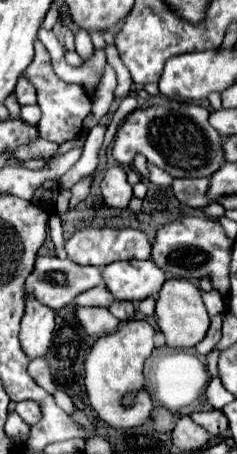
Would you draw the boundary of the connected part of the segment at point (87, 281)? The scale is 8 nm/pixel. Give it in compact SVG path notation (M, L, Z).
M38 257L36 267L26 279L26 293L34 293L38 301L52 309L62 309L64 305L72 303L80 293L96 287L102 283L102 269L96 267L82 267L72 263L70 259L58 259L58 257Z

